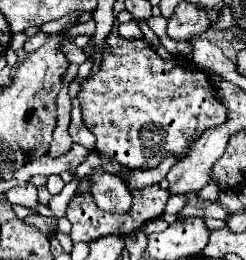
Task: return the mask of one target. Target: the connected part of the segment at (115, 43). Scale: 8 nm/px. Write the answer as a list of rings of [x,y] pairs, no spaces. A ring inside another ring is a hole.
[[[119,33],[109,35],[99,71],[81,83],[79,103],[83,107],[85,125],[97,137],[97,151],[133,169],[153,169],[167,155],[185,157],[197,135],[211,125],[221,125],[227,119],[227,111],[217,99],[209,77],[199,71],[195,63],[189,59],[163,61],[153,47],[143,43],[143,39],[123,39]]]

